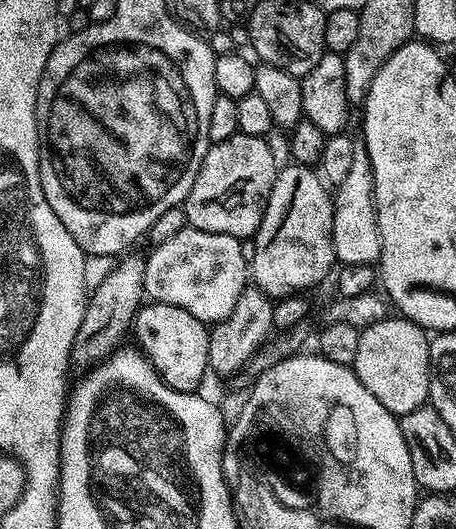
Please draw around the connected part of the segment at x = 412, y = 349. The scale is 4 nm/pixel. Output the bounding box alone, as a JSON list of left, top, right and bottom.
[352,317,430,417]

